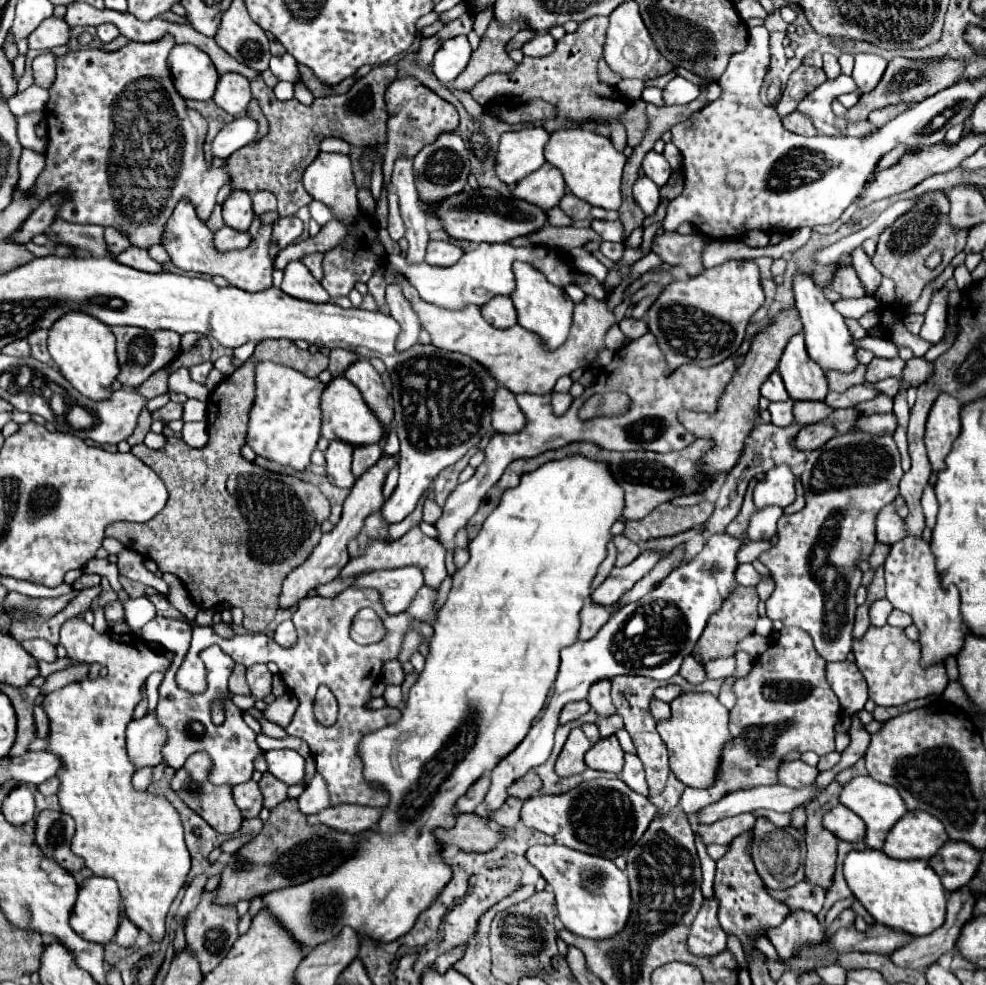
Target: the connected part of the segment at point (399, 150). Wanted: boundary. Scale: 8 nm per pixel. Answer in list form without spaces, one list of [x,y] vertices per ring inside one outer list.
[[[415,77],[395,79],[385,91],[385,101],[389,109],[389,121],[387,121],[385,159],[383,159],[383,187],[389,189],[395,157],[401,157],[401,155],[415,157],[415,153],[419,153],[423,145],[429,145],[431,141],[435,141],[439,133],[455,131],[459,125],[459,115],[449,101],[441,99],[437,93],[433,93],[429,87],[419,83],[419,79]]]

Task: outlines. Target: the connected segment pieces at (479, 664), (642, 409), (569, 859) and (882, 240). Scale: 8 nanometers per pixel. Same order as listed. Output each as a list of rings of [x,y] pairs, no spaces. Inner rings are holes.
[[[569,455],[559,461],[549,461],[531,473],[523,473],[519,485],[513,489],[507,489],[503,493],[497,509],[485,519],[479,535],[469,543],[471,557],[469,557],[467,565],[453,575],[453,587],[449,591],[445,605],[439,609],[439,621],[433,627],[435,633],[429,643],[429,657],[425,661],[425,669],[421,671],[417,683],[409,691],[407,707],[403,709],[401,721],[387,725],[375,733],[369,733],[367,737],[363,737],[363,741],[359,745],[359,755],[365,763],[367,781],[381,785],[391,795],[391,801],[385,807],[381,821],[377,823],[375,829],[367,831],[367,841],[361,845],[361,849],[355,853],[355,857],[351,861],[345,861],[343,865],[339,865],[339,869],[335,869],[335,873],[331,873],[327,877],[317,877],[315,881],[307,881],[307,883],[291,887],[291,889],[271,891],[263,897],[263,903],[275,913],[275,917],[279,921],[283,921],[283,925],[289,925],[289,929],[293,931],[295,939],[299,939],[301,945],[311,949],[323,941],[329,941],[345,925],[351,925],[359,933],[367,933],[375,941],[395,941],[395,937],[401,937],[403,933],[407,933],[407,929],[411,929],[411,925],[415,923],[415,917],[425,909],[425,905],[429,905],[437,897],[439,889],[443,889],[443,885],[447,885],[447,881],[451,879],[451,867],[443,861],[439,849],[435,849],[435,837],[431,837],[431,829],[435,829],[439,825],[451,825],[451,821],[455,821],[453,809],[455,809],[457,797],[463,791],[467,791],[485,771],[491,771],[493,765],[501,757],[511,753],[511,749],[515,749],[519,745],[519,741],[523,741],[533,719],[543,709],[543,705],[547,701],[547,693],[553,687],[555,677],[557,677],[559,651],[577,641],[579,625],[581,625],[579,611],[587,601],[591,601],[591,581],[597,575],[601,561],[607,557],[607,543],[613,539],[611,527],[615,521],[621,519],[623,507],[625,507],[625,493],[619,487],[619,483],[615,481],[615,477],[611,473],[611,465],[607,461],[595,461],[585,455]]]
[[[645,333],[643,337],[627,343],[625,347],[617,351],[613,361],[599,375],[597,383],[587,387],[585,393],[579,399],[575,399],[569,411],[561,417],[557,417],[551,411],[549,395],[535,395],[535,393],[517,395],[517,403],[527,417],[527,429],[513,433],[513,435],[495,433],[489,439],[485,447],[485,461],[475,469],[475,475],[467,483],[457,485],[455,491],[447,497],[443,515],[435,523],[435,529],[439,533],[437,541],[443,545],[453,541],[455,533],[467,525],[471,515],[475,515],[485,493],[499,481],[505,467],[515,459],[535,457],[549,449],[563,447],[571,441],[591,441],[609,451],[639,451],[641,449],[641,451],[655,451],[655,453],[671,453],[671,451],[681,451],[689,447],[695,441],[695,435],[689,433],[677,419],[679,409],[703,411],[703,413],[713,415],[735,371],[737,371],[737,359],[731,357],[711,369],[699,369],[695,365],[681,365],[673,373],[667,373],[667,361],[655,341],[655,335]],[[597,391],[625,391],[631,399],[631,407],[623,415],[593,417],[589,421],[579,419],[577,413],[581,405]],[[453,509],[461,511],[463,515],[453,515]]]
[[[559,843],[529,847],[525,855],[551,885],[557,899],[557,915],[567,931],[595,941],[613,939],[623,931],[631,915],[631,889],[627,875],[613,861],[581,853]]]
[[[929,191],[921,197],[917,197],[915,207],[901,215],[891,227],[887,227],[877,241],[877,251],[873,255],[873,265],[879,269],[879,273],[895,283],[895,299],[891,305],[883,307],[881,321],[873,329],[867,331],[867,335],[885,337],[889,331],[893,331],[893,325],[903,321],[903,309],[915,303],[921,297],[921,291],[925,283],[933,281],[943,273],[947,263],[965,247],[967,241],[967,229],[953,229],[949,223],[949,197],[943,191]],[[941,251],[943,259],[935,269],[927,269],[925,259],[933,253]]]

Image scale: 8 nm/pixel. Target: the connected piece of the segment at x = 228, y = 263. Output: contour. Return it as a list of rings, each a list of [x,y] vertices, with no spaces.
[[[181,199],[177,207],[173,209],[171,217],[167,219],[161,245],[167,249],[171,263],[183,271],[197,271],[197,273],[209,273],[209,275],[221,275],[231,285],[243,289],[243,291],[263,291],[269,289],[271,273],[273,273],[273,261],[269,255],[269,241],[271,241],[272,224],[264,224],[259,229],[259,235],[252,239],[251,243],[243,251],[233,253],[219,253],[213,247],[213,231],[199,221],[199,215],[189,199]]]

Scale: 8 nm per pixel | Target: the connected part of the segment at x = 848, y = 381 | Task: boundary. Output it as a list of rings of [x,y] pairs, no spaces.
[[[857,365],[855,371],[849,371],[849,373],[829,371],[829,373],[827,373],[829,389],[831,389],[831,391],[837,391],[837,393],[843,393],[843,391],[847,391],[847,389],[853,387],[853,385],[865,383],[865,369],[867,369],[867,365]]]

